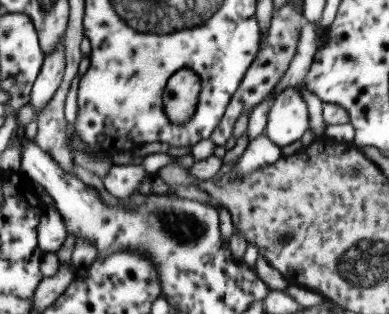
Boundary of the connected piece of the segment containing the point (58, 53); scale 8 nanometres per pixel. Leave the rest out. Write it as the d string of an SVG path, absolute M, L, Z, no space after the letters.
M65 38L57 44L51 54L44 55L41 70L32 86L30 102L37 113L43 111L51 102L64 77L66 69Z

